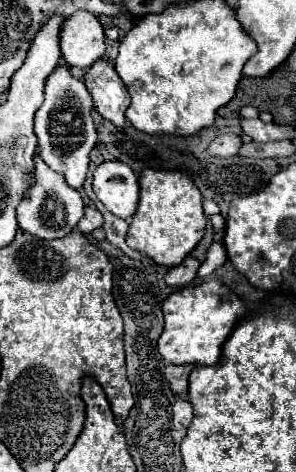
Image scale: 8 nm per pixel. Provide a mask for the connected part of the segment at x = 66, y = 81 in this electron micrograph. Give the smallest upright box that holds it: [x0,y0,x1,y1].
[34,65,96,189]

